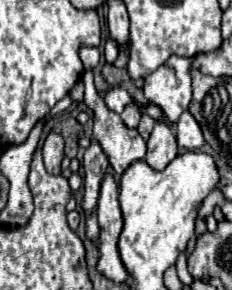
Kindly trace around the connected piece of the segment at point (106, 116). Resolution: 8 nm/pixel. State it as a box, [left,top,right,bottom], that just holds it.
[82,70,146,175]

